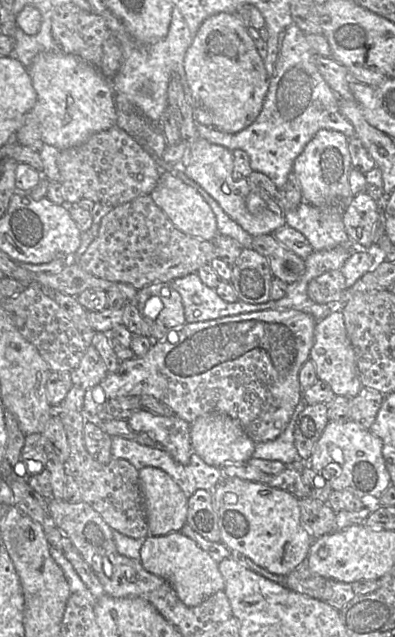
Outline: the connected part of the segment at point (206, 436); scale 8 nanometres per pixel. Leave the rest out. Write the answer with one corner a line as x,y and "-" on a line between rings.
219,412
204,414
191,423
190,439
193,453
208,465
215,467
222,467
227,463
247,462
252,458
256,445
238,420

